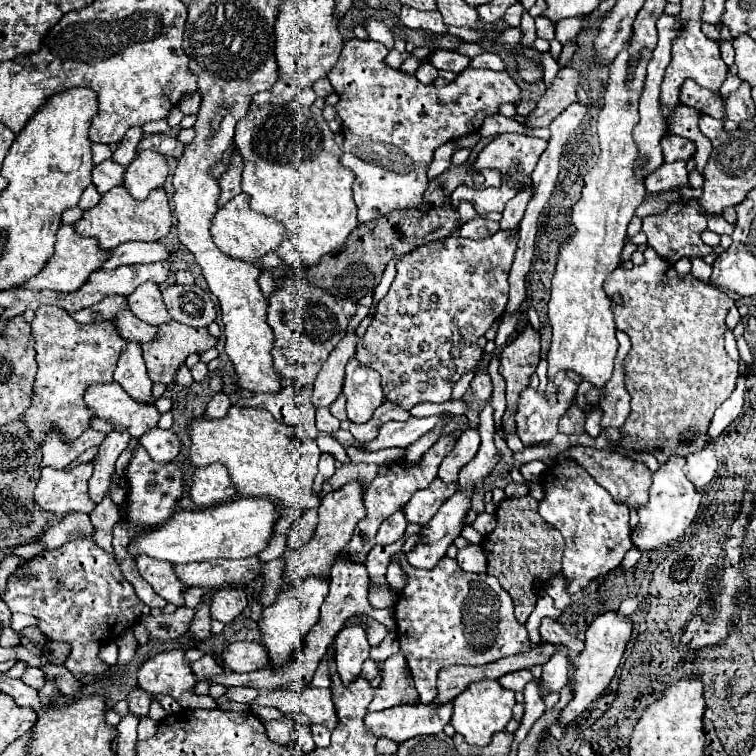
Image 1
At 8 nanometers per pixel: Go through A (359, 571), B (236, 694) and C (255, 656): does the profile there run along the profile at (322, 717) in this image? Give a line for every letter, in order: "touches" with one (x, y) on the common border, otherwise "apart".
A: touches (284, 689)
B: touches (256, 697)
C: apart

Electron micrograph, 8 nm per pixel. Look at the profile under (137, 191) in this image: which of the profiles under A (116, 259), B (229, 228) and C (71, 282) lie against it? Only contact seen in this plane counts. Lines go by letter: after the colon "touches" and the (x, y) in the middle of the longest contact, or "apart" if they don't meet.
A: apart
B: apart
C: apart

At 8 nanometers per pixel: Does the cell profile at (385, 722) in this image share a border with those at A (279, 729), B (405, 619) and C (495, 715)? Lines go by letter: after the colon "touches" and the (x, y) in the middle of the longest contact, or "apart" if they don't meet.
A: apart
B: touches (426, 703)
C: touches (451, 712)

